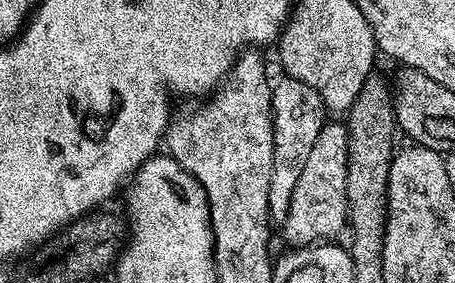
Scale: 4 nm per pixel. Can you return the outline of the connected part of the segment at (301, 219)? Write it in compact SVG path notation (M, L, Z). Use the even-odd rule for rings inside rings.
M326 122L311 145L311 157L295 181L295 193L291 193L291 205L283 224L285 239L290 248L308 247L311 243L332 240L333 235L344 232L349 217L347 205L347 145L349 128L344 122Z

